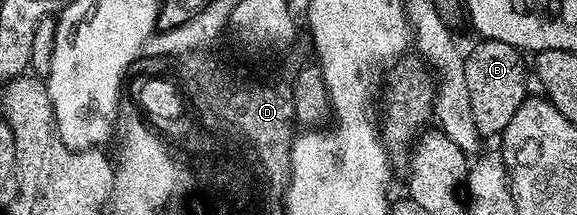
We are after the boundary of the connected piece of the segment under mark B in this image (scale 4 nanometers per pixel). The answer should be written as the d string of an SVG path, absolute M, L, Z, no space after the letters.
M496 40L478 41L479 45L470 53L466 53L465 82L471 91L471 105L473 106L473 122L477 122L480 137L498 137L513 122L513 114L528 99L527 77L529 68L523 65L524 53L514 48L509 42Z

